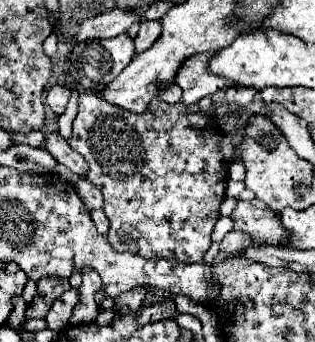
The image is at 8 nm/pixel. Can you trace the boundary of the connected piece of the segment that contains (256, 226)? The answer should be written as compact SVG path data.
M237 200L231 220L233 230L247 232L257 244L277 246L287 242L287 230L279 226L279 220L273 210L259 210L247 200Z

